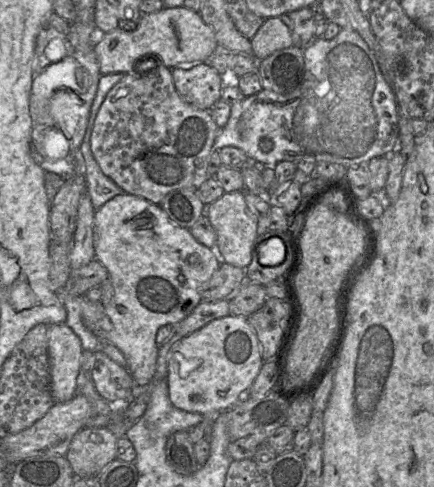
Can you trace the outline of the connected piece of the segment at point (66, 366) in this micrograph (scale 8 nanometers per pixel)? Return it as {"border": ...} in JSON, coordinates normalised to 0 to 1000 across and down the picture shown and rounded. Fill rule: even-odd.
{"border":[[[152,665],[111,669],[115,799],[124,828],[152,828],[180,805],[189,706]]]}

